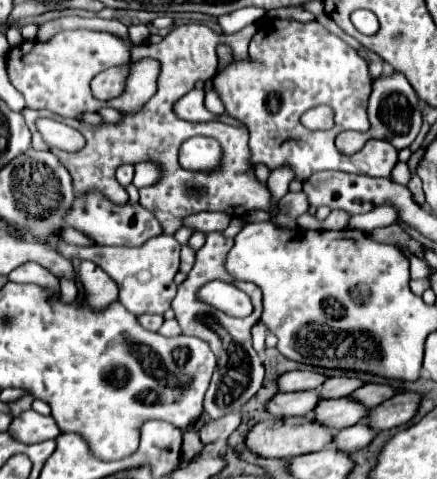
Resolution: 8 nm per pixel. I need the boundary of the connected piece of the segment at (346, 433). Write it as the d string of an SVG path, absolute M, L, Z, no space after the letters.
M355 424L349 426L347 430L341 430L335 436L333 446L339 446L339 450L349 450L349 452L357 452L363 450L365 446L369 446L375 438L375 430L371 430L367 424Z

